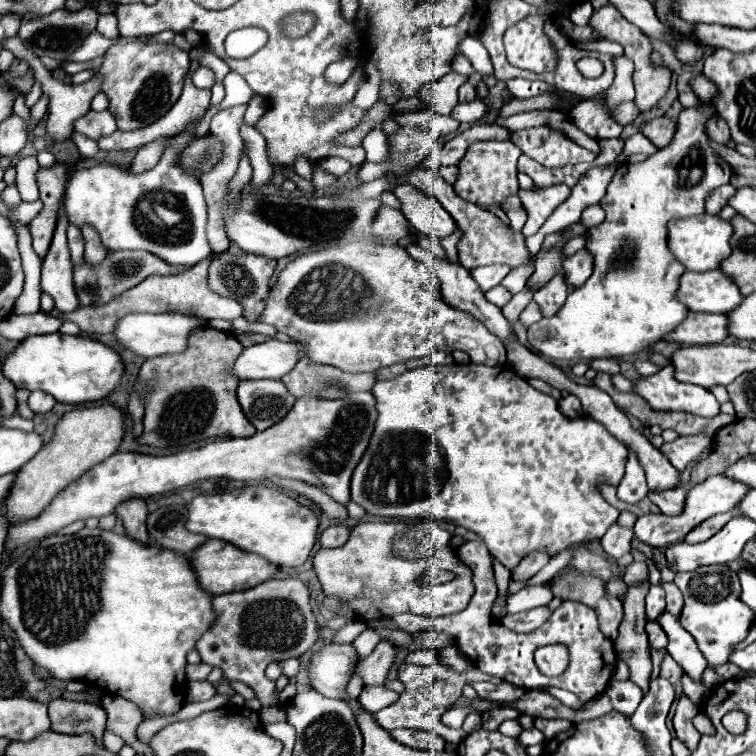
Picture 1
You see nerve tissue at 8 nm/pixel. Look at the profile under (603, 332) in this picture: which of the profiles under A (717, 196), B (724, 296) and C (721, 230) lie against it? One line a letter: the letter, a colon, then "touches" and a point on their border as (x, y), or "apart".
A: touches (709, 194)
B: touches (676, 293)
C: touches (666, 238)

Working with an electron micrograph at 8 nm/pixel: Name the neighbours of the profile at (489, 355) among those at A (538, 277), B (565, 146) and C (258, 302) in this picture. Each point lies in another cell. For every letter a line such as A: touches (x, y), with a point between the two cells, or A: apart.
A: apart
B: apart
C: touches (265, 304)

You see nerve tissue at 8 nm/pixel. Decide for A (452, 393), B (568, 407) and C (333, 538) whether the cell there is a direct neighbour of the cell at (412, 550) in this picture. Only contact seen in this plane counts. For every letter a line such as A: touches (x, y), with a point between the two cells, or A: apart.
A: touches (410, 519)
B: apart
C: touches (340, 545)

